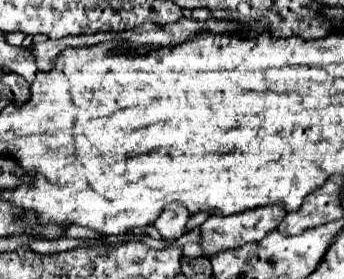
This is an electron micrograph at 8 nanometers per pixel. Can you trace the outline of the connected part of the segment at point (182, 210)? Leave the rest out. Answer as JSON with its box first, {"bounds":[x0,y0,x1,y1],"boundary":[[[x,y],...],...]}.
{"bounds":[154,203,190,241],"boundary":[[[172,203],[172,205],[164,207],[160,217],[154,221],[154,227],[162,235],[162,239],[166,239],[166,241],[178,239],[184,235],[184,225],[186,225],[188,217],[190,217],[190,213],[182,203]]]}

